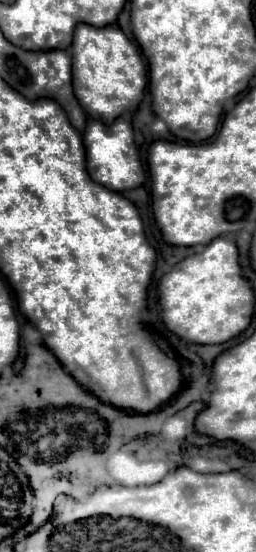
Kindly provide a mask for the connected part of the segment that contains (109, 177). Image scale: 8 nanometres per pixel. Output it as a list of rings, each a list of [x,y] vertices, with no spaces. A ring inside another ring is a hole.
[[[125,116],[117,118],[111,126],[89,120],[87,130],[83,134],[83,142],[87,148],[87,172],[95,182],[115,192],[127,192],[145,184],[145,170],[143,170],[139,152],[135,148],[133,128]]]

